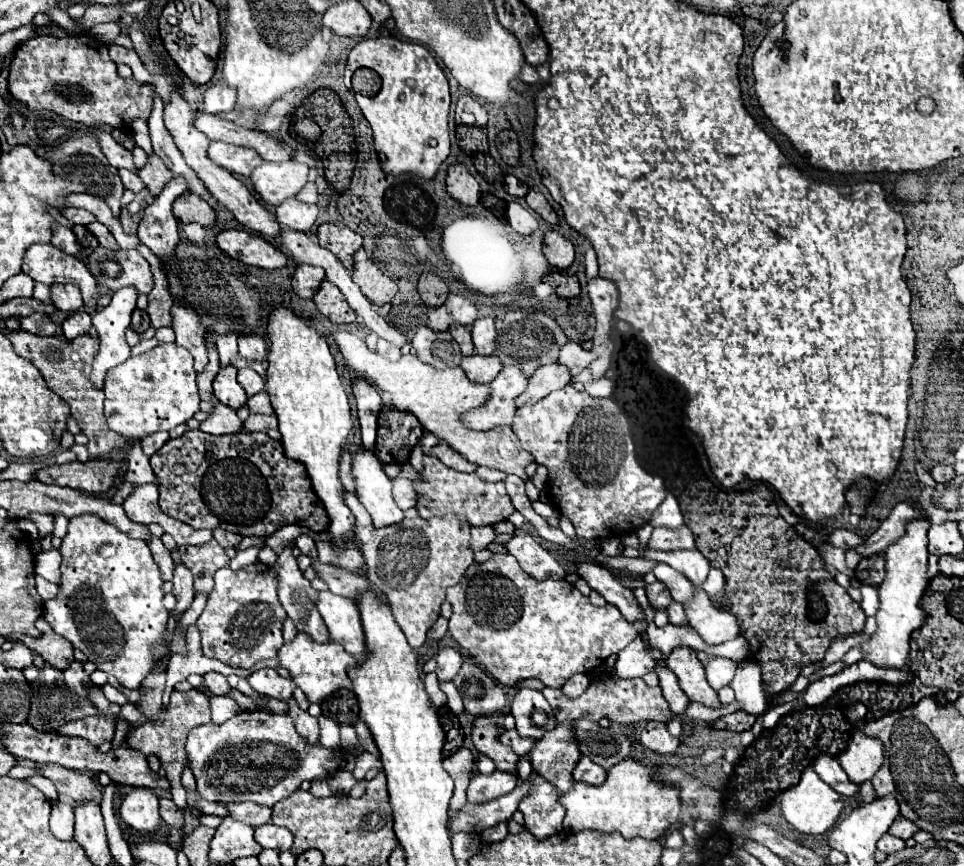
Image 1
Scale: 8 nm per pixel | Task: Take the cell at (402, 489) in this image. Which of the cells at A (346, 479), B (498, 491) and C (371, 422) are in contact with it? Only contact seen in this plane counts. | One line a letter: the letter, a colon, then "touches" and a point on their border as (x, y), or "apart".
A: apart
B: touches (415, 492)
C: apart

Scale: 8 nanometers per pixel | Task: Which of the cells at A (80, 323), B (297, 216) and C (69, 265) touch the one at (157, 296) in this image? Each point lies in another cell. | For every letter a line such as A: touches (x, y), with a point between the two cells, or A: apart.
A: apart
B: apart
C: apart

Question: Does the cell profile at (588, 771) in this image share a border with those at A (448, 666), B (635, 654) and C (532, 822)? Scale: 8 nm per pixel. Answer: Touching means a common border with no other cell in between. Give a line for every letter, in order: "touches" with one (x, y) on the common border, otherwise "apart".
A: apart
B: apart
C: apart

